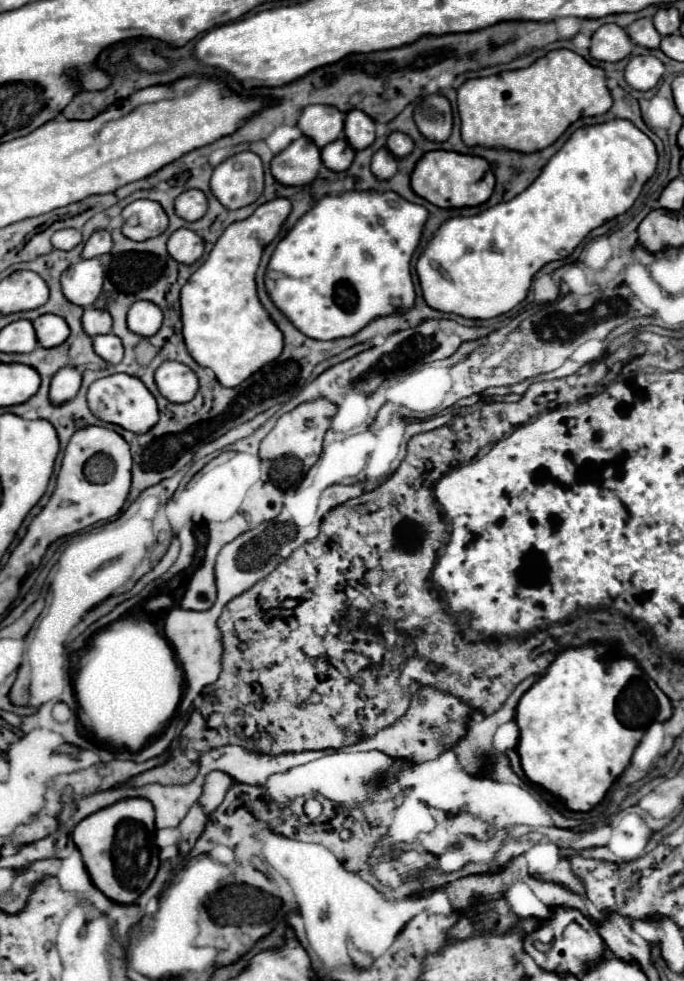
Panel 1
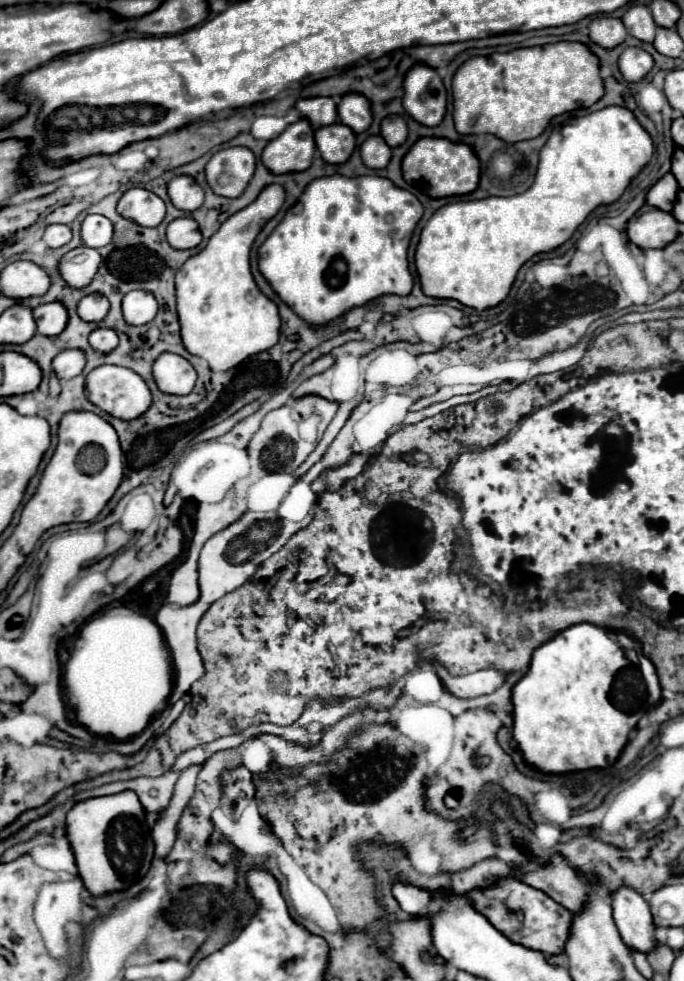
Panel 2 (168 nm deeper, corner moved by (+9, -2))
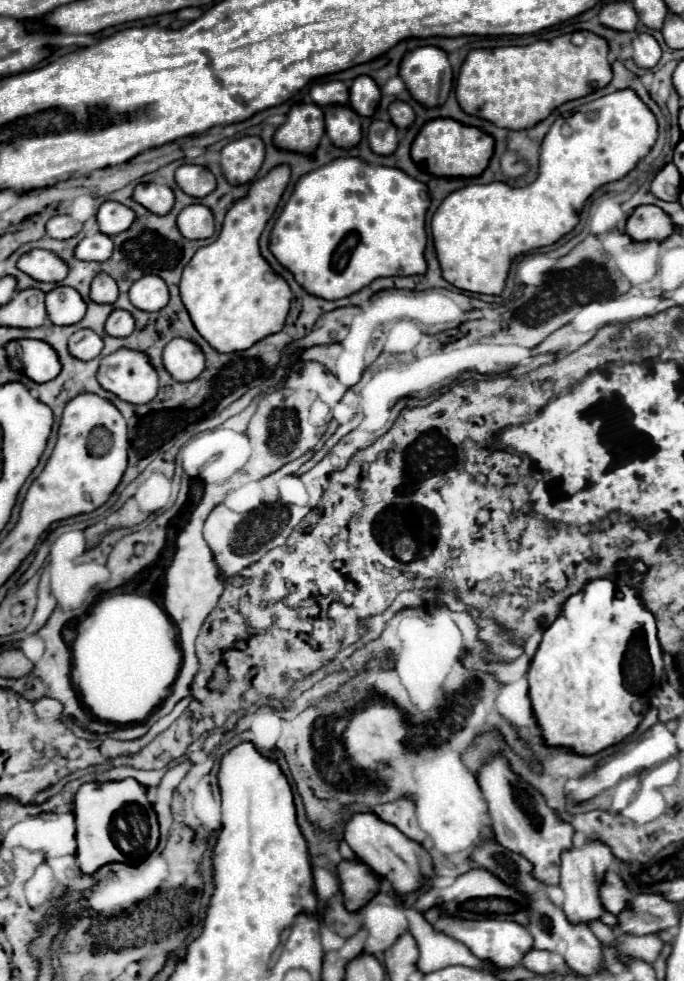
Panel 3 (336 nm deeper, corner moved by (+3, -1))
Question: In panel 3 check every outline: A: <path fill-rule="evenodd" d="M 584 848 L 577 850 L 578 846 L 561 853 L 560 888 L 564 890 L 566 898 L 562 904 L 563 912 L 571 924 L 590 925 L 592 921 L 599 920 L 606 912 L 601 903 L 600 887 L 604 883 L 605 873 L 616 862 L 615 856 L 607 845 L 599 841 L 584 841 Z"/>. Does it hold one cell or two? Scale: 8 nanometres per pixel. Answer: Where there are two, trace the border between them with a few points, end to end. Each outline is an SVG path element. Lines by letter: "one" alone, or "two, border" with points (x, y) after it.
A: one

